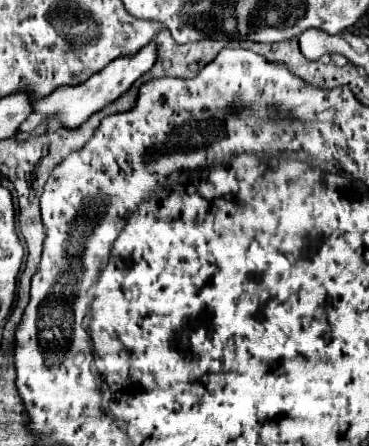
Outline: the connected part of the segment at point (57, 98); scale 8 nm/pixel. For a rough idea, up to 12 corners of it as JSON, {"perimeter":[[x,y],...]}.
{"perimeter":[[154,42],[118,58],[78,86],[34,100],[34,110],[60,114],[76,128],[126,94],[154,66]]}

